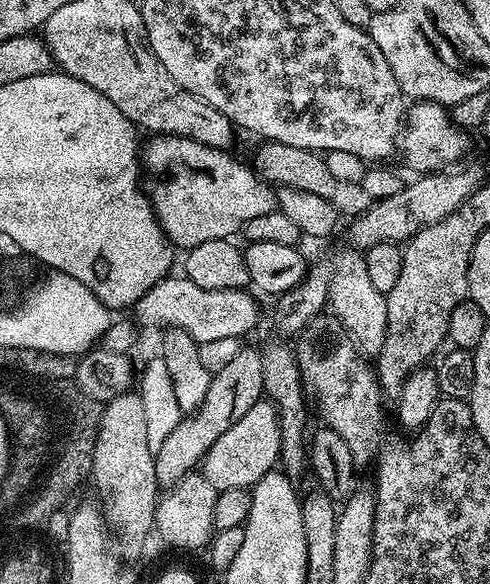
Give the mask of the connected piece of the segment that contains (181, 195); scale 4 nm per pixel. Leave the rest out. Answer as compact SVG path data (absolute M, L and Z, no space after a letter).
M155 134L141 148L141 164L151 176L160 176L149 187L155 217L179 250L201 246L201 242L226 240L242 233L249 218L276 211L277 192L258 172L234 160L230 151L180 136Z

